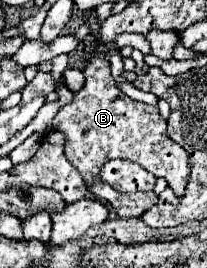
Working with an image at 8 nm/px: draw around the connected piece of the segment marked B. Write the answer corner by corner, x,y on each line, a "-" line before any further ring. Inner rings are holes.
96,54
88,62
84,76
84,88
74,94
74,100
70,104
58,110
54,118
54,128
66,134
66,158
78,168
84,182
88,184
88,190
96,198
106,200
120,218
140,218
146,208
152,208
158,202
158,196
154,192
120,194
114,192
106,182
98,180
98,170
102,170
102,164
114,158
122,158
140,164
156,178
164,178
174,194
182,198
190,178
190,158
174,140
168,138
166,120
158,114
158,108
136,102
116,88
106,54

